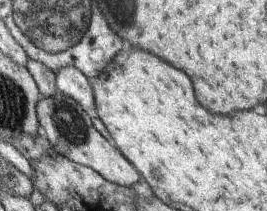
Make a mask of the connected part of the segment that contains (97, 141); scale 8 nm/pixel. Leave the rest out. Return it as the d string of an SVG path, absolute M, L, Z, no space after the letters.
M59 91L51 97L42 95L38 105L40 125L44 128L52 147L59 155L67 156L84 166L96 169L105 179L120 186L135 185L142 177L140 171L125 157L125 154L97 129L91 121L91 113L77 103L73 97Z

